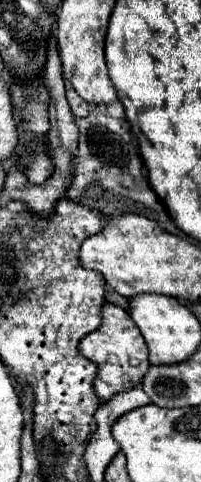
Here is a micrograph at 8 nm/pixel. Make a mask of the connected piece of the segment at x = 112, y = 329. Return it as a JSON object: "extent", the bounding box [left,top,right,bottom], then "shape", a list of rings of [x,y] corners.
{"extent":[79,302,151,402],"shape":[[[105,302],[103,310],[101,310],[101,318],[103,320],[101,320],[99,328],[93,330],[91,334],[87,334],[79,342],[79,352],[99,366],[99,372],[95,378],[95,392],[101,402],[107,402],[107,400],[111,400],[111,396],[137,386],[151,364],[149,364],[149,352],[147,352],[147,344],[145,344],[143,336],[141,336],[139,328],[133,326],[131,318],[127,316],[127,312],[123,308]]]}

